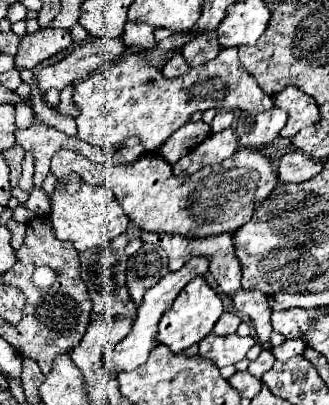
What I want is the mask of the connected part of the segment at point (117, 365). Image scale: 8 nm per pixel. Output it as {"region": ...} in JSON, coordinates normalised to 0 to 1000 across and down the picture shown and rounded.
{"region":[[[574,642],[544,672],[514,672],[471,711],[459,711],[447,721],[447,731],[435,736],[435,746],[416,756],[416,790],[398,810],[398,820],[386,825],[386,835],[374,835],[343,864],[331,864],[313,879],[313,899],[319,909],[337,919],[337,928],[356,928],[362,919],[386,919],[386,914],[410,914],[422,899],[441,899],[459,864],[471,859],[471,835],[477,835],[477,800],[489,790],[489,780],[520,760],[526,741],[538,736],[538,726],[556,716],[556,706],[574,701],[574,691],[587,691],[593,681],[611,681],[629,672],[629,642]]]}

